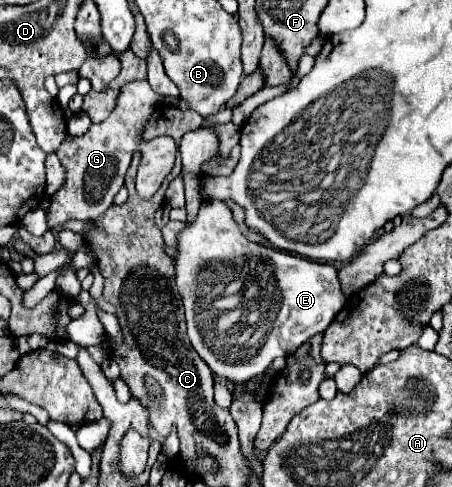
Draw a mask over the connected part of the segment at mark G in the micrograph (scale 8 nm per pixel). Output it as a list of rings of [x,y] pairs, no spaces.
[[[145,80],[129,82],[119,90],[117,104],[107,120],[99,124],[91,124],[91,128],[83,136],[77,136],[77,138],[67,136],[61,142],[57,156],[67,170],[67,182],[57,192],[55,204],[51,206],[49,228],[63,224],[65,218],[95,220],[113,204],[115,194],[123,186],[123,178],[129,168],[133,152],[141,150],[143,146],[143,140],[141,140],[143,124],[151,118],[155,104],[161,104],[161,100],[163,98],[155,94]]]

